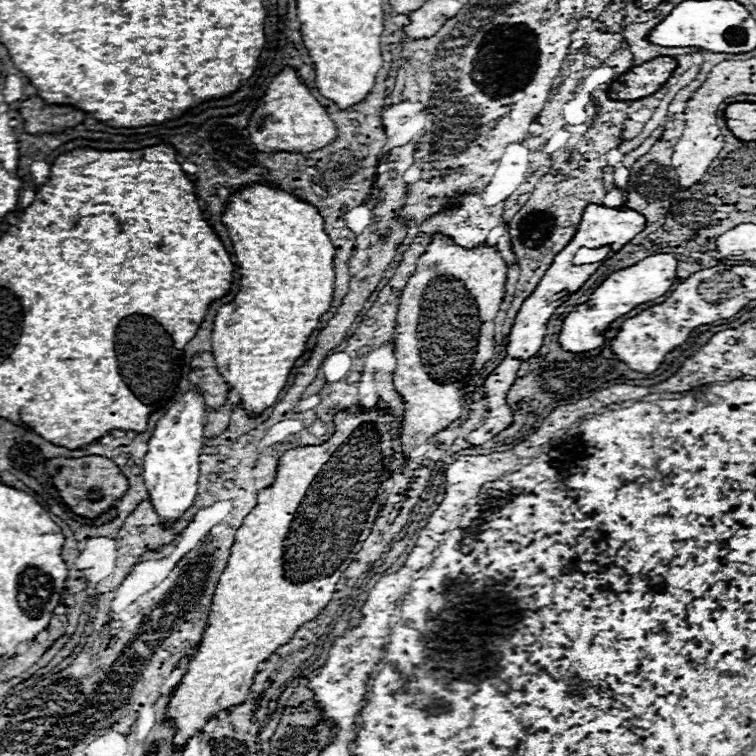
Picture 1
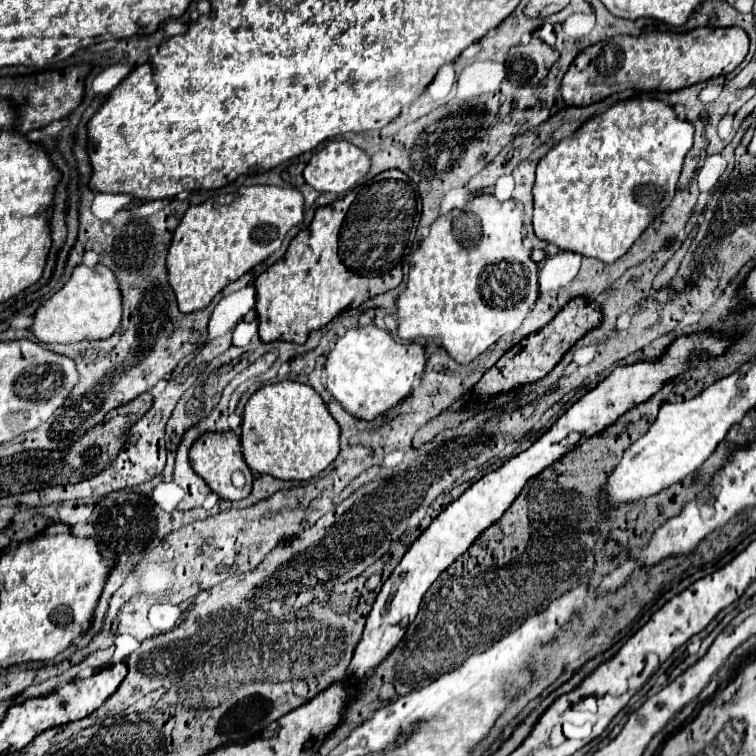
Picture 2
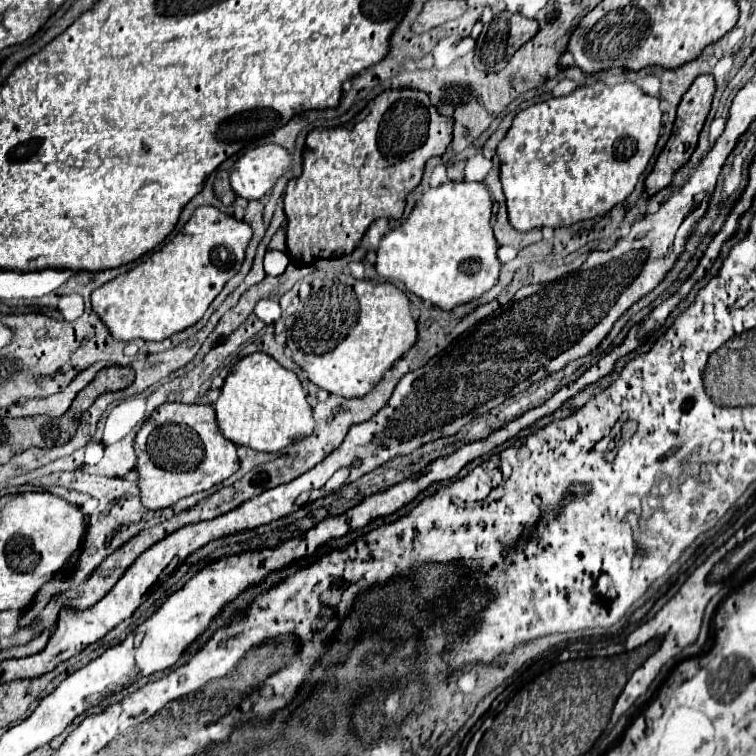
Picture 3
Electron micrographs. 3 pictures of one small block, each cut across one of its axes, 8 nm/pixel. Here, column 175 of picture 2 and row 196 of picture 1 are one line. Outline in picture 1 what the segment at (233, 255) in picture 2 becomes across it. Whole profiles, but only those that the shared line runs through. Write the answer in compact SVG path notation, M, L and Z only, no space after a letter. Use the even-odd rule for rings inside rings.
M256 184L252 188L246 188L246 190L240 190L238 194L232 194L230 196L230 204L226 208L226 212L222 214L222 222L226 224L228 228L228 234L230 234L230 240L232 240L232 246L234 246L234 254L238 258L238 272L240 272L240 290L234 298L234 302L230 304L224 304L220 310L218 310L218 316L214 320L214 330L212 330L212 356L216 360L216 366L218 366L218 372L220 376L224 378L226 384L230 384L228 388L236 390L240 394L240 404L244 408L244 412L248 416L258 416L262 414L264 410L272 408L276 402L278 402L278 394L282 392L282 388L286 386L288 382L288 376L290 376L290 370L294 368L294 362L306 352L306 342L310 338L310 334L318 328L320 324L320 318L330 310L332 306L332 298L334 298L334 246L328 238L328 234L324 232L324 222L322 222L322 216L318 214L318 210L278 188L268 188L264 184Z

